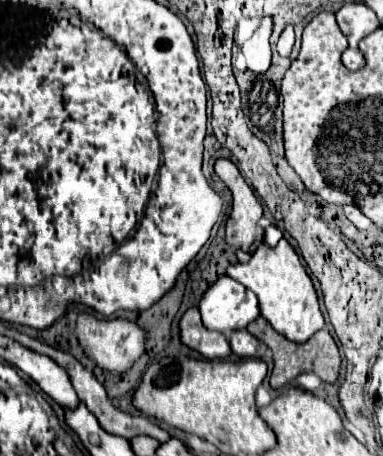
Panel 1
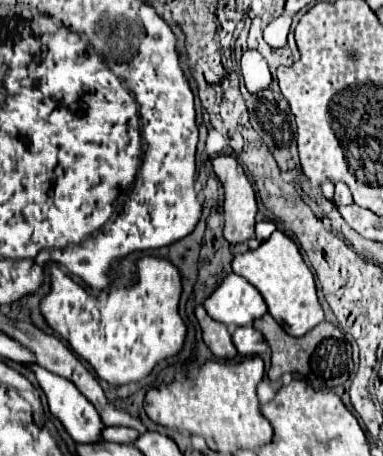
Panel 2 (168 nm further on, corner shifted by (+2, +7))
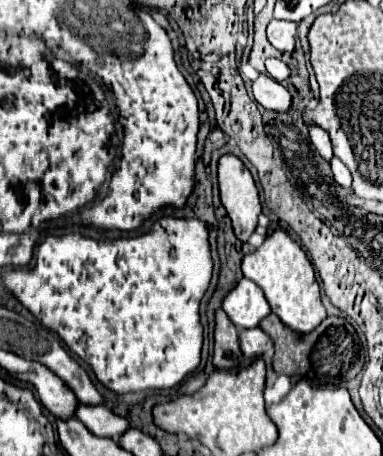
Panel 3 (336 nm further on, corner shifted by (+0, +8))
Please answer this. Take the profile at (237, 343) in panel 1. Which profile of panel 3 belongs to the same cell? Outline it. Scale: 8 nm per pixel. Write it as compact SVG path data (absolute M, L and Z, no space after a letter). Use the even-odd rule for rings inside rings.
M250 328L240 332L240 350L246 358L260 358L274 348L274 342L260 328Z

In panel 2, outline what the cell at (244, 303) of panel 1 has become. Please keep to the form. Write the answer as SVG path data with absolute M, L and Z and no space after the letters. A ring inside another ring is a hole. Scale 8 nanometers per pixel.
M236 273L224 277L216 291L204 301L204 309L214 321L228 327L252 325L268 311L258 289Z

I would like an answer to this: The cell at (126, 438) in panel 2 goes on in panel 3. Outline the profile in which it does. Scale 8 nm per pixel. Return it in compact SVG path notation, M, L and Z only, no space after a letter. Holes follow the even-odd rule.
M80 402L78 408L74 410L74 416L82 420L82 424L86 424L86 428L96 436L118 440L128 430L128 422L122 416L116 416L114 412L110 412L104 404L90 406Z

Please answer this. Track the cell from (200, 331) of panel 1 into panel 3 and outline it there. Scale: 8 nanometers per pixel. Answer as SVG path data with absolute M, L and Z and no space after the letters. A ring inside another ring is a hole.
M224 310L216 312L214 330L214 366L218 370L238 368L242 362L242 352L238 348L238 332Z

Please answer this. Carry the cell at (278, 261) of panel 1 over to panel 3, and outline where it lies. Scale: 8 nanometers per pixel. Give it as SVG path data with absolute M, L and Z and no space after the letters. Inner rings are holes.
M276 230L258 250L246 254L242 260L242 272L264 290L272 312L292 330L308 334L326 318L326 308L320 300L320 286L316 282L314 268L304 250L284 230Z

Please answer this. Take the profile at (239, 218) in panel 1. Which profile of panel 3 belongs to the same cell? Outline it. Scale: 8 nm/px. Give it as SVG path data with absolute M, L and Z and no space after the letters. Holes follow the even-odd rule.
M224 154L218 162L220 198L228 210L238 240L246 242L256 228L258 214L262 212L258 188L250 170L234 154Z

